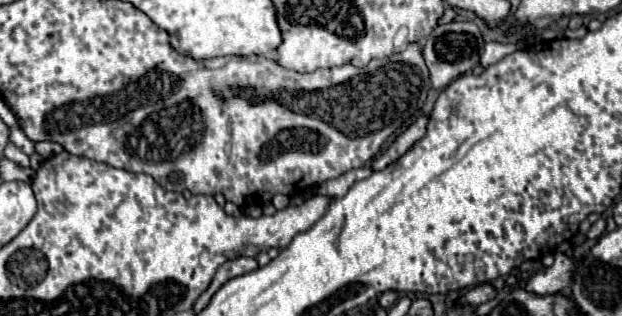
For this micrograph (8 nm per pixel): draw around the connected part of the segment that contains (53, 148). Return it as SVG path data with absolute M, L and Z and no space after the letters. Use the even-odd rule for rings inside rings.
M35 142L35 150L43 156L43 158L51 158L53 154L59 154L63 150L61 144L57 142Z

